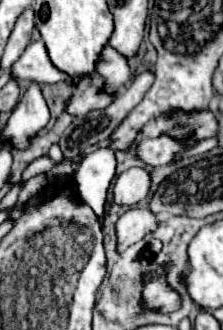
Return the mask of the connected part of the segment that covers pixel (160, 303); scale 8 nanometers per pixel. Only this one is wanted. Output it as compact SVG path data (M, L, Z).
M164 275L146 277L146 281L144 281L144 299L146 299L148 307L156 307L162 313L170 313L170 311L180 307L180 297L178 297L176 291L172 291L166 285Z

